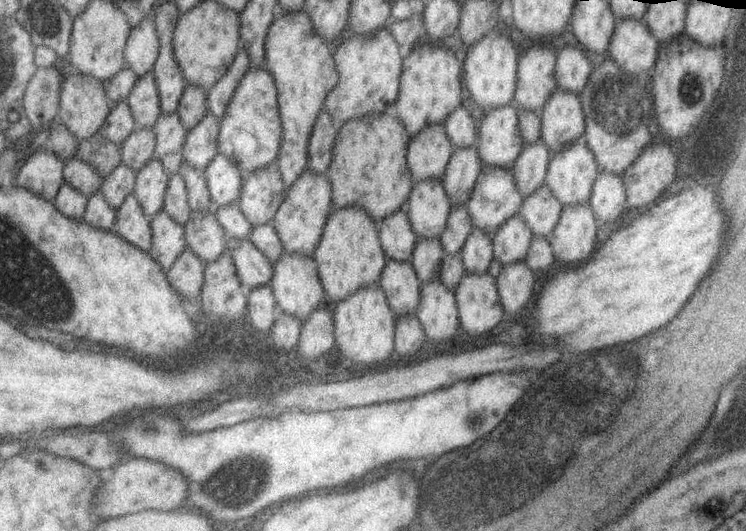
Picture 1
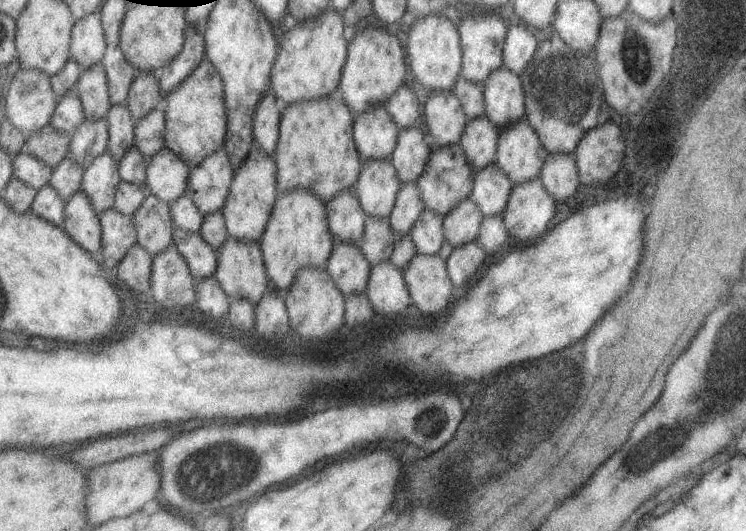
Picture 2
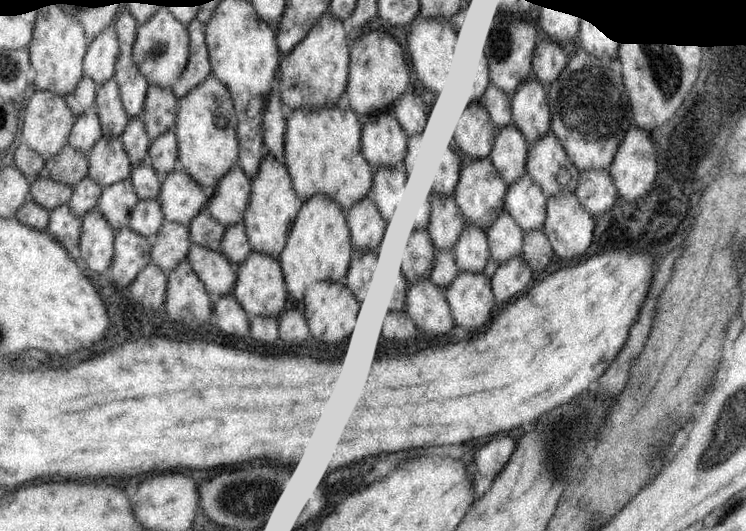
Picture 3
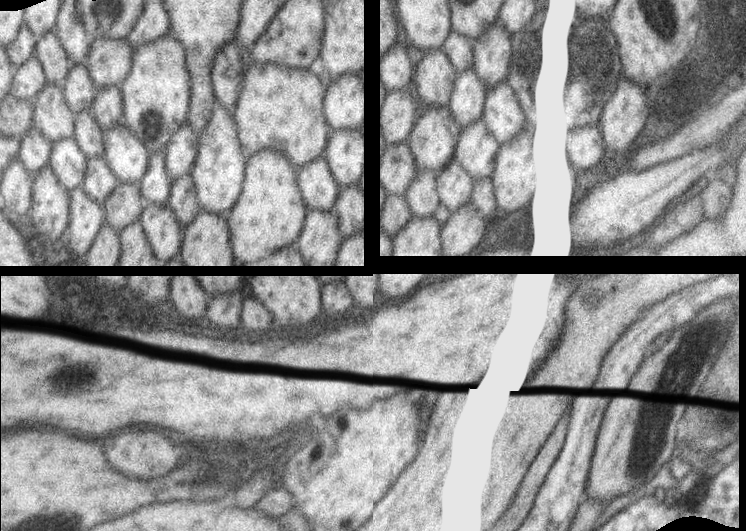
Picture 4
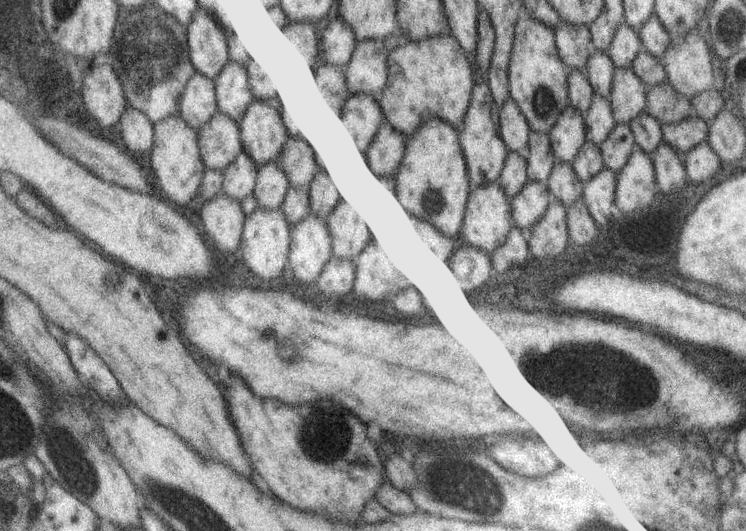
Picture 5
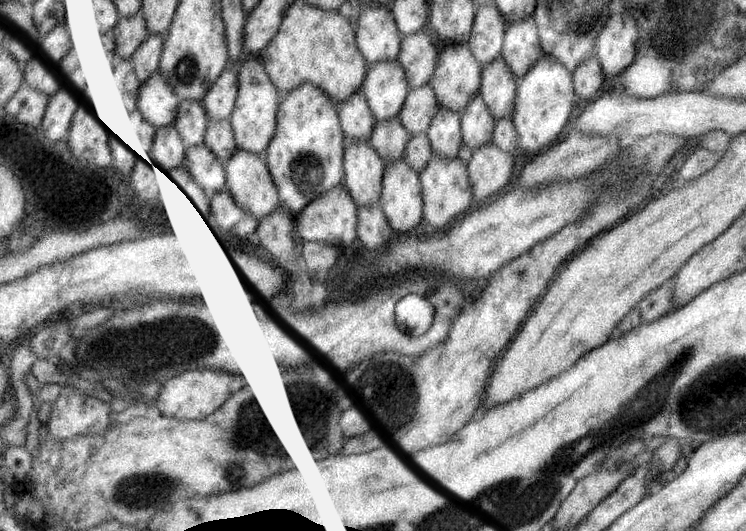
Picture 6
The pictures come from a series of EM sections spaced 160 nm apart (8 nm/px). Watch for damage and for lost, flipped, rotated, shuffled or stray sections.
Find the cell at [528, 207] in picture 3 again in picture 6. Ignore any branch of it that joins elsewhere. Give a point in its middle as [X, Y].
[497, 87]

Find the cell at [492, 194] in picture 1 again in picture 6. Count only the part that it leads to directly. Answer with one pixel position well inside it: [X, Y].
[456, 77]

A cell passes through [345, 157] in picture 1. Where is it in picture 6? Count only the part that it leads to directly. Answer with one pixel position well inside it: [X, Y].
[312, 46]

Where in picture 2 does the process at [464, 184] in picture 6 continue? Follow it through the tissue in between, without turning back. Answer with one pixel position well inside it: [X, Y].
[426, 279]

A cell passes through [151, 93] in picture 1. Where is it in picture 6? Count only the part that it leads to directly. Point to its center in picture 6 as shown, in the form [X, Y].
[100, 10]

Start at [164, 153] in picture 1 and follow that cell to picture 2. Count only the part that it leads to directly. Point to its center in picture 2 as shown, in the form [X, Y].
[121, 124]

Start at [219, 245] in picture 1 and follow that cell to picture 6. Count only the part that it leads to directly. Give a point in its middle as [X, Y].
[168, 148]

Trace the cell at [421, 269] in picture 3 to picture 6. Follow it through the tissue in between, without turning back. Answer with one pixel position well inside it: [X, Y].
[389, 138]

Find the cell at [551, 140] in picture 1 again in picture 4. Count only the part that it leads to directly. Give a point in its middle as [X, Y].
[492, 52]

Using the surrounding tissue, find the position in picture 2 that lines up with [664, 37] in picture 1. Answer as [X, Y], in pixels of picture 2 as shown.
[610, 31]

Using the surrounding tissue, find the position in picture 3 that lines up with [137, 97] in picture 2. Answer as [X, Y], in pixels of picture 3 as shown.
[152, 129]

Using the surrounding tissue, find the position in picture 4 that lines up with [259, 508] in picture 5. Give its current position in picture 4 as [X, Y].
[409, 502]

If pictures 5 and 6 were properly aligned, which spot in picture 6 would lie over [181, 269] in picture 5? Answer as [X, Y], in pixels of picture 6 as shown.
[529, 235]

